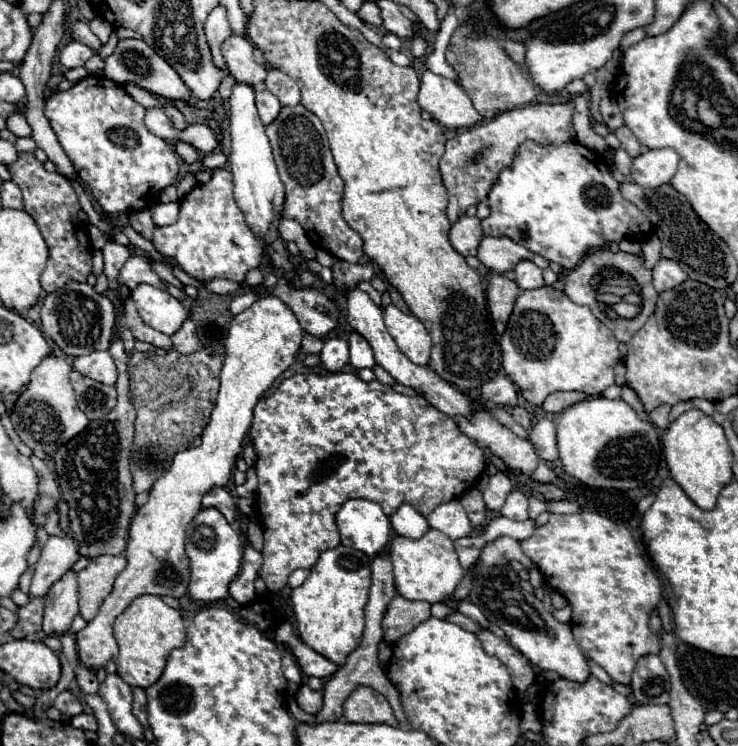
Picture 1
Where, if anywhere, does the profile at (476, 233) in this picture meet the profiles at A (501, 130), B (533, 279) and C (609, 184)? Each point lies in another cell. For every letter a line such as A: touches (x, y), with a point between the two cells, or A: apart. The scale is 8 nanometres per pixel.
A: touches (458, 218)
B: apart
C: touches (481, 228)

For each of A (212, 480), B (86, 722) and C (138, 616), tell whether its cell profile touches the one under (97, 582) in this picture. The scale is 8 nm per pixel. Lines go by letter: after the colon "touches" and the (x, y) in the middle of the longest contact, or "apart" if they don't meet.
A: touches (111, 588)
B: apart
C: apart

